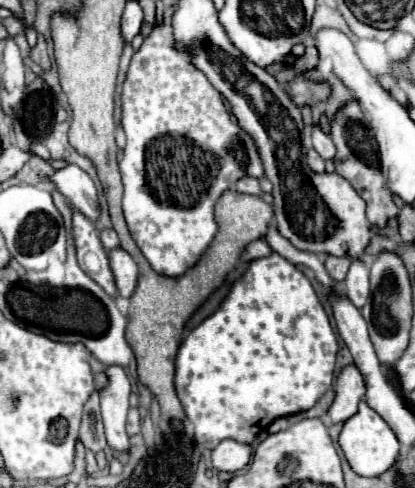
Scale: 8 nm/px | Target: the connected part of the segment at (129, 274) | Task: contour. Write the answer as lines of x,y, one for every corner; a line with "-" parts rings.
122,248
108,252
108,258
110,258
112,274
116,278
116,286
120,290
120,296
122,298
130,298
132,292
136,290
136,280
138,280
138,266
136,266
136,262

